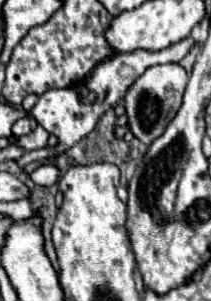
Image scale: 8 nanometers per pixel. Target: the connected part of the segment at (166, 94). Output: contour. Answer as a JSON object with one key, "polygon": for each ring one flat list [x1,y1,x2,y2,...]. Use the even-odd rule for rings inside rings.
{"polygon":[[164,63,164,65,148,67,126,89,126,93,122,97,122,105,126,109,130,131,134,133,136,139,150,145,154,139,158,139,166,131,170,119,176,115,176,111,182,103,182,95,184,95,188,79,190,79,190,75,186,73,186,69,180,63]]}

